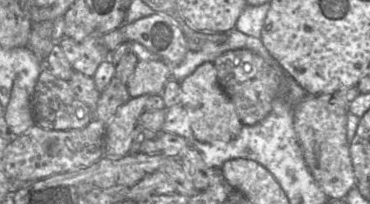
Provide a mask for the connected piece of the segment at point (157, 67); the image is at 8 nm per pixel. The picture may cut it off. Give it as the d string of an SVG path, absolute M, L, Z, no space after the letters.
M139 60L127 83L132 98L142 95L159 95L171 79L171 68L161 60Z

